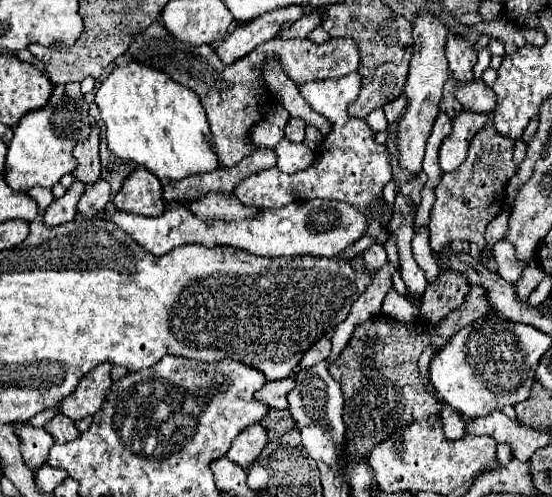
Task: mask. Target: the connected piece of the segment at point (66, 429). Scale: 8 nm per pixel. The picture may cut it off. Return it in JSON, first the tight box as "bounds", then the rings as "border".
{"bounds":[44,414,80,444],"border":[[[56,414],[44,428],[52,434],[52,438],[58,444],[66,444],[66,442],[74,440],[80,434],[78,428],[74,426],[74,422],[68,416],[64,416],[64,414]]]}

